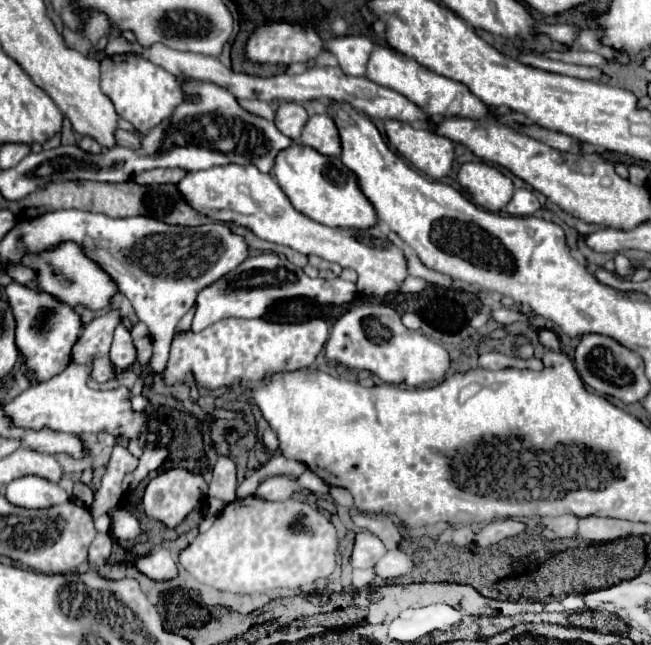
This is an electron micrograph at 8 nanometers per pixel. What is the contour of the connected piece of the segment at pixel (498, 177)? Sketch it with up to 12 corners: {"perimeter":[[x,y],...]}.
{"perimeter":[[464,163],[458,183],[486,211],[502,211],[514,183],[486,163]]}

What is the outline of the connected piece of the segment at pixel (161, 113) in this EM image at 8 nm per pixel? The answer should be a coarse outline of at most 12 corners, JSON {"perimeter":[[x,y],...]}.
{"perimeter":[[104,57],[100,87],[142,135],[184,103],[178,77]]}

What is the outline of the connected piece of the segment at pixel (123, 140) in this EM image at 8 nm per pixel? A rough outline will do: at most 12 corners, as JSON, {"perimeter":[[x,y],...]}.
{"perimeter":[[116,131],[116,141],[124,147],[140,147],[138,133]]}

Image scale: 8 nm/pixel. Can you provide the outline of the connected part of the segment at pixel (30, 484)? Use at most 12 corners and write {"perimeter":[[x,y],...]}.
{"perimeter":[[44,477],[8,483],[6,499],[28,509],[68,501],[60,485]]}

